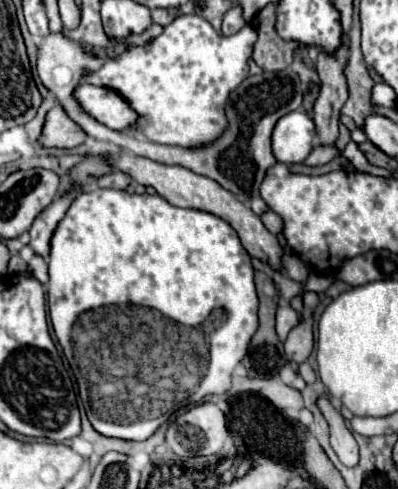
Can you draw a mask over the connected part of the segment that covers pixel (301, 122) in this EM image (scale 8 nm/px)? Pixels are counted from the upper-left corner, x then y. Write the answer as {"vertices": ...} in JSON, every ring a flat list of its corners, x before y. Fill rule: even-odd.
{"vertices":[[291,111,273,129,273,153,279,163,303,163,313,149,315,125,305,111]]}

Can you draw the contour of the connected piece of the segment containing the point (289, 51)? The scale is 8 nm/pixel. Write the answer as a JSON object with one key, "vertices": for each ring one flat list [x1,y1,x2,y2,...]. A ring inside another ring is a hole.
{"vertices":[[277,1,265,5,257,17,251,21,251,25,257,29,259,39,255,43,253,61,263,71,281,71,293,63,295,51,299,49,297,41,285,41,277,35,275,29,275,9]]}

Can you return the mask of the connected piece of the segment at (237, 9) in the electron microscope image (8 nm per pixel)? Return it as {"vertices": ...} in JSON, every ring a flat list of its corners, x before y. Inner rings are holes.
{"vertices":[[233,3,233,7,223,17,223,35,233,35,245,25,247,25,247,21,245,21,245,17,241,17,241,5]]}

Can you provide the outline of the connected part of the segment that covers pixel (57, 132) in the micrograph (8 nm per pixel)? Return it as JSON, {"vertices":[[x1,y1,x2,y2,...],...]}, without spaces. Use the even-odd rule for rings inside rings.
{"vertices":[[55,105,45,119,45,127,43,127,43,137,41,143,45,147,77,147,85,141,85,131,81,129,81,125,77,125,75,121,69,121,69,117,65,117,65,109,61,109,61,105]]}

